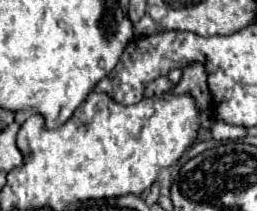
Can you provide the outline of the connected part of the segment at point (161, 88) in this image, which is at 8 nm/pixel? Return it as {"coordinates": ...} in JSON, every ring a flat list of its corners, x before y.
{"coordinates":[[158,77,158,79,154,79,154,81,146,87,144,95,146,95,146,97,152,97,152,95,166,93,166,91,170,91,170,89,172,89,172,83,170,83,166,77]]}

